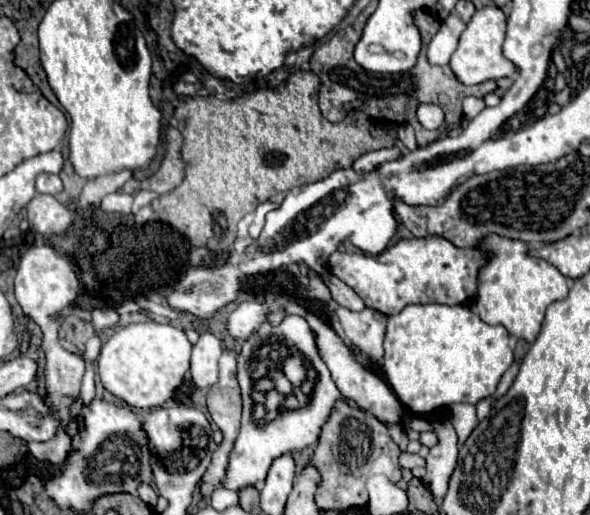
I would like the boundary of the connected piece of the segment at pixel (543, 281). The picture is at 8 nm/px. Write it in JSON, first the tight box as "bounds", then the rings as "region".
{"bounds":[476,235,568,343],"region":[[[490,235],[478,245],[478,249],[490,253],[490,261],[480,269],[478,275],[476,311],[480,319],[492,325],[504,325],[512,337],[532,343],[542,329],[548,305],[566,297],[568,279],[544,259],[526,257],[528,245],[522,241]]]}

